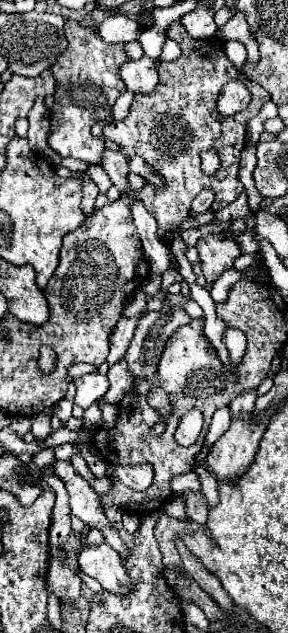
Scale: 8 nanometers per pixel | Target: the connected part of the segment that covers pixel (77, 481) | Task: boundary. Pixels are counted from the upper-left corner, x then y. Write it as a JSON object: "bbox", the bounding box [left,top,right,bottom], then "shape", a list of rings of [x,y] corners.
{"bbox":[51,461,127,555],"shape":[[[55,461],[51,465],[53,473],[65,483],[65,489],[69,493],[71,499],[71,515],[79,517],[83,523],[87,523],[89,527],[95,527],[99,531],[103,531],[105,541],[121,555],[127,555],[127,545],[121,541],[121,537],[117,535],[117,531],[111,527],[111,523],[107,521],[103,507],[99,507],[99,497],[93,491],[93,487],[81,479],[81,475],[75,471],[75,467],[71,465],[71,461]]]}

